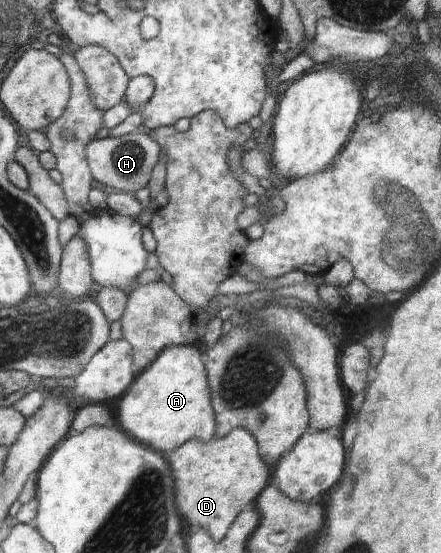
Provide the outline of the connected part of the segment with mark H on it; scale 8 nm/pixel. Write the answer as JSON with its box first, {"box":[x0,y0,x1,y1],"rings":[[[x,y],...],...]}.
{"box":[86,129,161,193],"rings":[[[142,129],[115,138],[91,141],[86,146],[86,159],[95,182],[126,193],[135,193],[148,186],[153,168],[158,163],[161,146],[150,132]]]}

